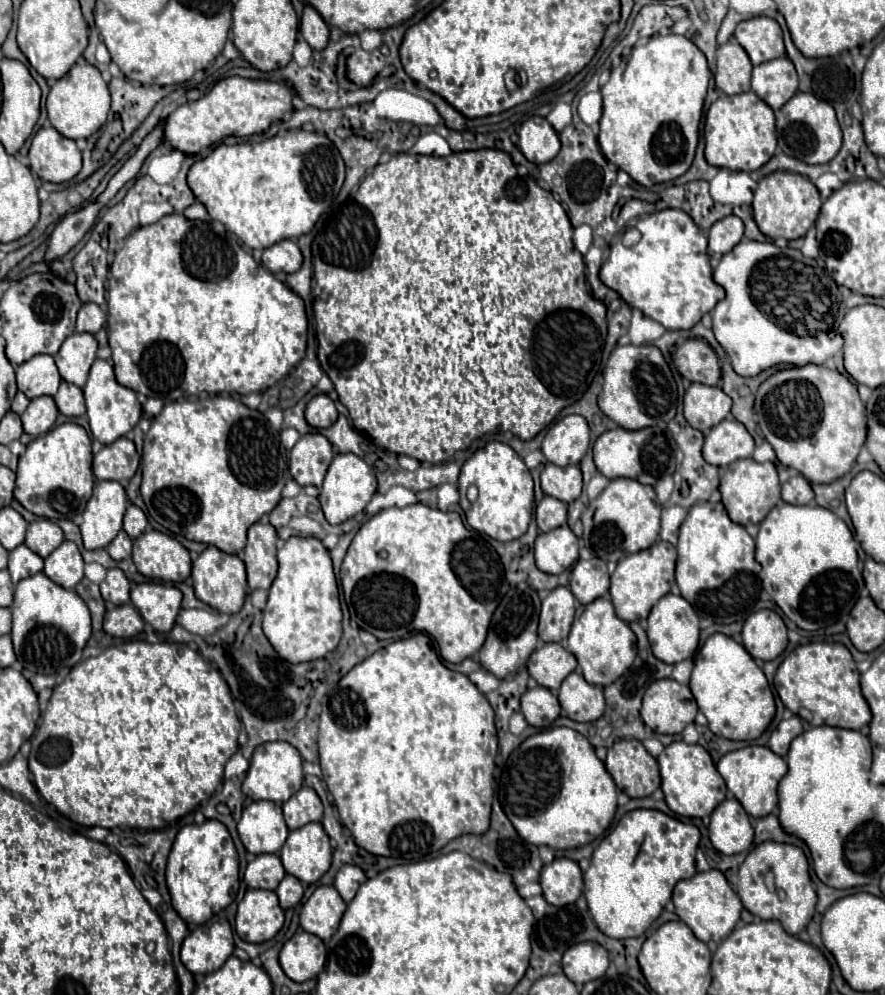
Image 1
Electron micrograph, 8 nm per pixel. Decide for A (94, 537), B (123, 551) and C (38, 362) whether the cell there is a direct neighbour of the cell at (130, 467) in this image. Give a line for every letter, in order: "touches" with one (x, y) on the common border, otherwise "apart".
A: touches (110, 479)
B: apart
C: apart

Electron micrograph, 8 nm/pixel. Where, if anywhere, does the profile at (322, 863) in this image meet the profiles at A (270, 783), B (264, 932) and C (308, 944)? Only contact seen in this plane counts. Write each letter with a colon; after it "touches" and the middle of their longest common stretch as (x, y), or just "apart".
A: apart
B: apart
C: apart

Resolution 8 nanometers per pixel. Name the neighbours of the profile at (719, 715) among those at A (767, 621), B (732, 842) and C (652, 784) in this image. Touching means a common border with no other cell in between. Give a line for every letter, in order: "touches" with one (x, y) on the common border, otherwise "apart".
A: touches (748, 652)
B: apart
C: apart

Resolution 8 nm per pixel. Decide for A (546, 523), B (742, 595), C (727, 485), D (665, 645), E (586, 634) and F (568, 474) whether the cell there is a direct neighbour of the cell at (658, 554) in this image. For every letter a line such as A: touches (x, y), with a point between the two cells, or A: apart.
A: apart
B: touches (674, 568)
C: apart
D: touches (655, 603)
E: touches (615, 611)
F: apart

